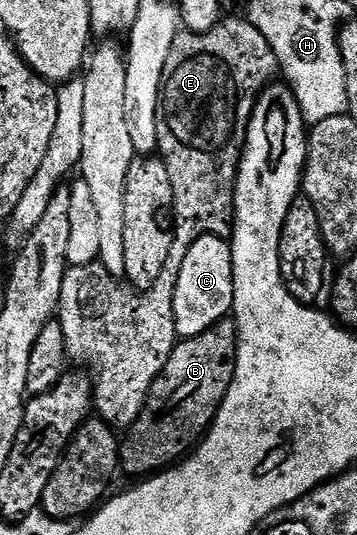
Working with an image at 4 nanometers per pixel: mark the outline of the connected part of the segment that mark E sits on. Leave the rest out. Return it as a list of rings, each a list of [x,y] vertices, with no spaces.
[[[246,17],[224,18],[209,33],[184,30],[173,41],[173,49],[165,61],[163,89],[159,92],[157,109],[158,158],[169,169],[173,181],[175,225],[165,269],[156,277],[153,286],[141,294],[126,282],[112,277],[109,269],[96,261],[89,265],[68,266],[61,285],[61,301],[57,321],[65,333],[67,358],[72,364],[82,365],[93,376],[93,407],[98,418],[116,429],[125,431],[135,423],[148,399],[149,389],[168,363],[179,338],[173,313],[173,296],[185,253],[194,241],[209,234],[230,236],[235,226],[235,178],[239,175],[239,160],[247,143],[247,126],[259,99],[259,92],[277,75],[275,54],[261,37],[261,33]]]

